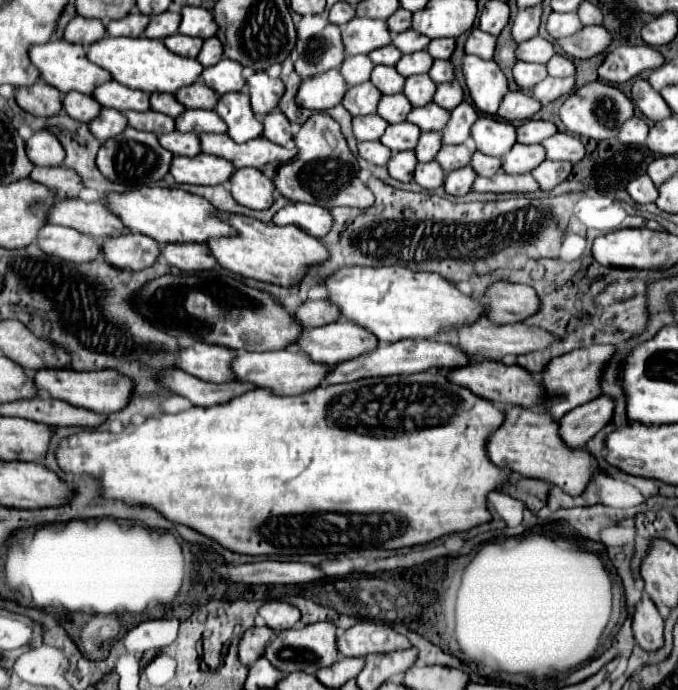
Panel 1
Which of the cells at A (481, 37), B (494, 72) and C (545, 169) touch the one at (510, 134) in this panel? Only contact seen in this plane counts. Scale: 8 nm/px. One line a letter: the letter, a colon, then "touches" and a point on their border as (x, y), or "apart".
A: apart
B: touches (487, 114)
C: apart

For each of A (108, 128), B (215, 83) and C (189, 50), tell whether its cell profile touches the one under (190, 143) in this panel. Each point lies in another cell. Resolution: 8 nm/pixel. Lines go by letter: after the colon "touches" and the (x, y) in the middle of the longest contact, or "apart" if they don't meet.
A: apart
B: apart
C: apart

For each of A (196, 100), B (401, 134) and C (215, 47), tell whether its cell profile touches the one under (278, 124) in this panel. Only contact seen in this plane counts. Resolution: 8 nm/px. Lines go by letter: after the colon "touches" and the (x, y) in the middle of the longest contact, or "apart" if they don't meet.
A: apart
B: apart
C: apart

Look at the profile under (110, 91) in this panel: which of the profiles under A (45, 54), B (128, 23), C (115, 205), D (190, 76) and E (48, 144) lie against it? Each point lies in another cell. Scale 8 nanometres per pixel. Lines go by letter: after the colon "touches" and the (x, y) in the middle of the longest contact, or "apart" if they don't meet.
A: touches (100, 84)
B: apart
C: apart
D: touches (130, 86)
E: apart

